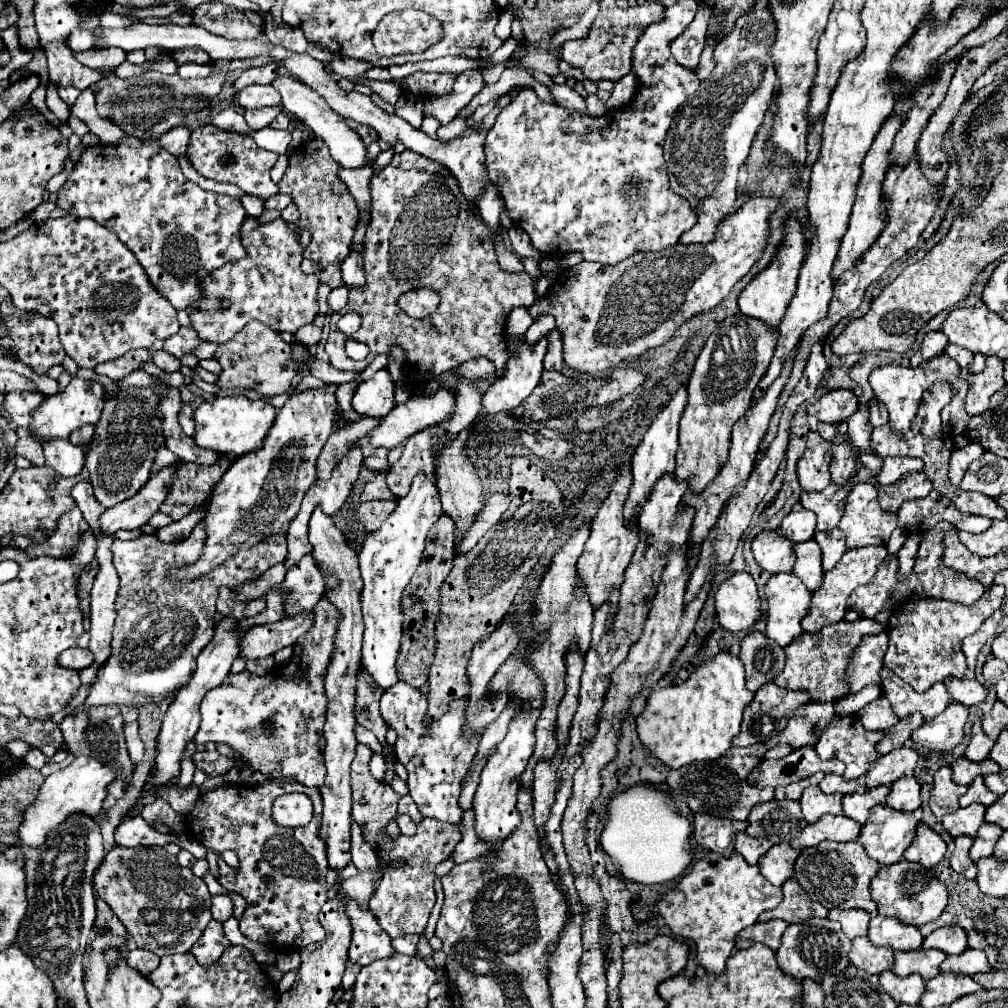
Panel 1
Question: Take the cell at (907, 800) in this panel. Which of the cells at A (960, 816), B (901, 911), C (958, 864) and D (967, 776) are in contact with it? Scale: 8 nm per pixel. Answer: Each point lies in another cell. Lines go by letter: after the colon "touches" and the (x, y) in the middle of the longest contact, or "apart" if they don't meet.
A: apart
B: apart
C: apart
D: apart

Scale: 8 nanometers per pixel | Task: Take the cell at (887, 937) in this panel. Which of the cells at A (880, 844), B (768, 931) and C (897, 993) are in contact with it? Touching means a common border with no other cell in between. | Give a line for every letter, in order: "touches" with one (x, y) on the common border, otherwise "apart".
A: apart
B: apart
C: apart

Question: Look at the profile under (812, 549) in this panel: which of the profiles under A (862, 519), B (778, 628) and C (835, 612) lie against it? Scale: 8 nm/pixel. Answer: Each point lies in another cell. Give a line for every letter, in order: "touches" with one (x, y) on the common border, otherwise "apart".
A: apart
B: touches (802, 582)
C: touches (821, 583)

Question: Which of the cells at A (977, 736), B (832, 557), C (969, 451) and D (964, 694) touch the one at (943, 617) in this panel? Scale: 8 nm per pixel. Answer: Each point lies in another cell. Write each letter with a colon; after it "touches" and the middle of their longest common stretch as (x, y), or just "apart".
A: apart
B: apart
C: apart
D: touches (955, 676)

